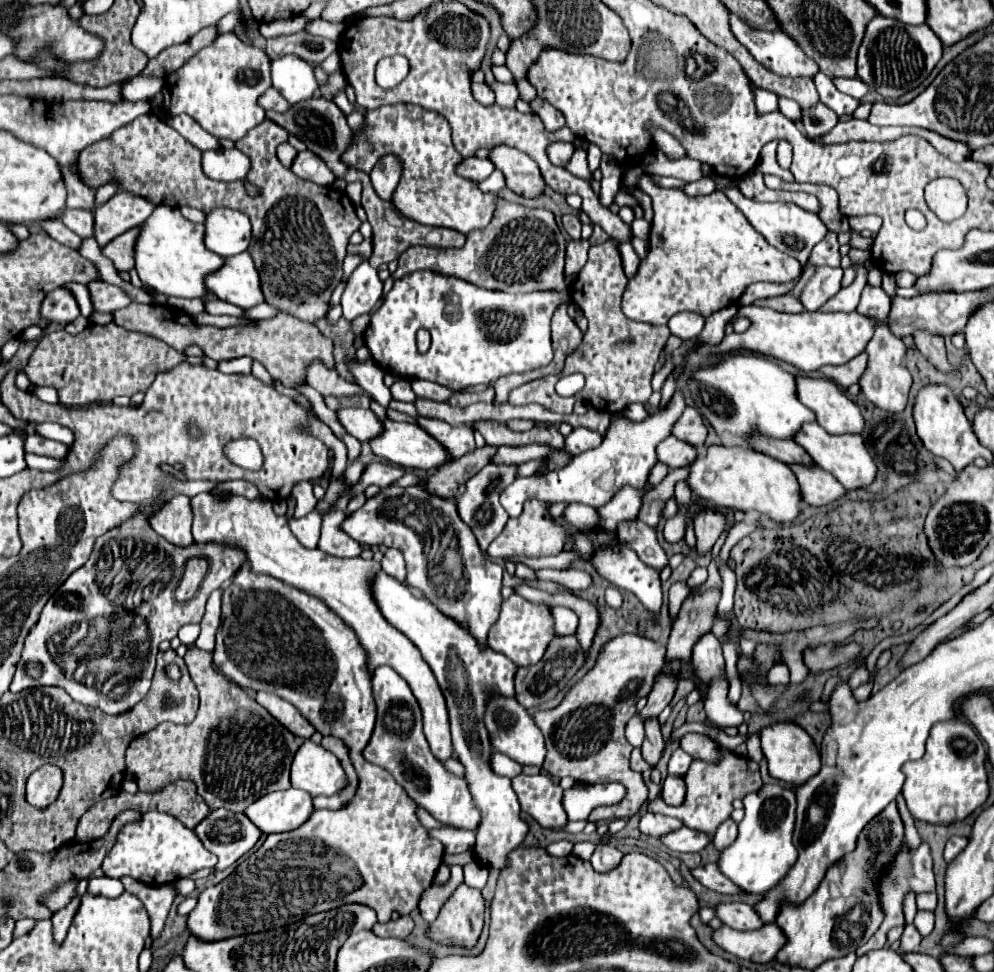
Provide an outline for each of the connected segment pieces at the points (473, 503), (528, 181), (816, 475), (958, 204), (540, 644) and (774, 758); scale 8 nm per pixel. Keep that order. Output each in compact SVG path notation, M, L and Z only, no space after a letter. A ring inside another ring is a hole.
M484 466L476 476L472 476L468 482L466 482L466 492L460 494L456 498L456 508L458 508L458 516L464 524L470 526L470 530L474 532L478 544L480 544L480 550L486 552L486 548L490 546L490 542L504 530L506 522L508 522L508 514L506 510L498 504L498 496L500 492L512 484L516 478L516 466Z
M496 146L490 150L488 158L492 164L504 172L506 186L524 198L534 198L544 192L544 180L540 180L540 170L536 162L524 152L510 146Z
M790 464L790 470L796 474L800 484L802 502L810 506L824 506L830 504L846 494L844 486L820 466L806 466L806 464Z
M936 178L924 188L928 208L944 222L952 222L966 212L966 192L954 178Z
M512 594L510 598L502 600L500 616L492 624L490 634L488 634L488 646L496 652L502 652L518 666L534 666L542 660L542 656L554 636L556 636L556 632L554 632L554 618L552 618L550 606L534 604L534 602L524 600L518 594Z
M776 722L772 726L766 726L760 730L762 740L762 752L768 760L768 774L776 780L784 780L788 784L804 784L820 770L820 752L814 744L814 740L808 736L804 728L792 722Z

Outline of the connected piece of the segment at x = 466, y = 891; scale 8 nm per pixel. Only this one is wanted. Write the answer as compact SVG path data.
M460 884L452 898L442 906L438 918L426 934L442 946L474 948L484 926L484 898L480 890Z

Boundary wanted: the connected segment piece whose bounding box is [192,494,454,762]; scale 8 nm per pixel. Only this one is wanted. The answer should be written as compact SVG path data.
M202 494L192 498L192 510L194 510L194 524L192 524L194 542L198 544L216 542L216 544L240 548L244 550L254 572L274 576L300 590L306 590L308 594L322 598L360 638L362 646L368 652L370 672L386 664L386 666L392 666L408 682L408 686L412 688L422 708L424 734L432 748L432 754L436 754L440 762L452 756L454 748L450 740L446 702L440 692L440 686L436 684L436 678L432 676L432 670L420 656L418 648L402 632L394 630L384 620L384 616L380 616L380 610L372 600L370 576L374 576L380 570L378 562L364 560L364 558L336 558L320 552L318 548L316 550L304 548L288 526L290 518L274 514L272 502L262 496L258 496L256 500L248 500L236 494L226 494L226 496Z

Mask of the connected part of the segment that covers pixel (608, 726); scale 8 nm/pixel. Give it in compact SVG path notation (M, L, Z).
M622 634L604 646L596 666L572 686L558 708L534 714L534 722L546 738L548 754L544 760L544 770L550 776L572 776L580 784L618 782L626 788L626 796L618 804L595 808L588 822L630 818L648 798L648 788L642 774L630 768L632 746L624 736L624 728L636 714L636 702L650 694L654 680L660 674L672 674L678 680L684 680L694 676L694 668L682 660L668 660L666 646L660 642L638 634Z

